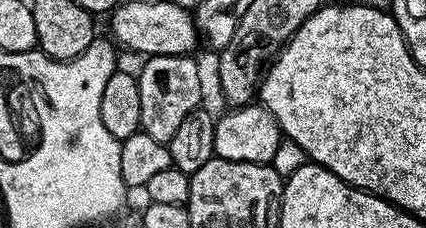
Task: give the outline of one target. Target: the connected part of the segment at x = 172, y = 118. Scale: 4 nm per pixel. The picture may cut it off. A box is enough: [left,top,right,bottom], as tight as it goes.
[137,55,201,143]

